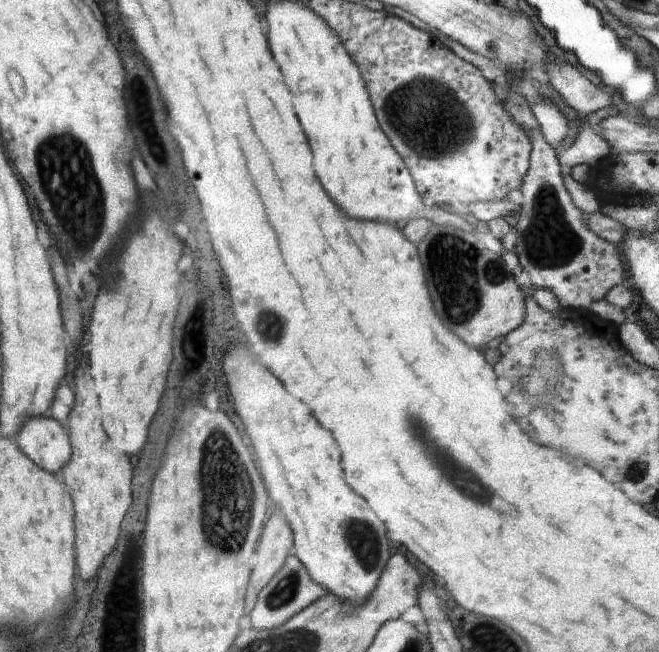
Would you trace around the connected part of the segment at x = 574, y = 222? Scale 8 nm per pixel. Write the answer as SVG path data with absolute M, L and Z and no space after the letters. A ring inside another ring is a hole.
M518 91L508 93L503 104L503 109L512 120L525 130L532 145L529 169L521 184L524 201L512 220L520 235L514 250L519 264L528 271L534 286L538 289L550 288L554 292L561 308L590 309L593 302L604 299L608 291L624 278L619 246L596 236L588 228L582 211L572 202L562 181L561 166L555 150L544 138L532 112L532 104Z

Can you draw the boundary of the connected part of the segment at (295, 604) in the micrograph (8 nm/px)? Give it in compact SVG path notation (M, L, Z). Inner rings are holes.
M289 554L282 568L274 574L272 580L260 592L258 602L256 602L254 610L250 612L250 624L258 630L272 630L272 628L284 624L285 620L306 608L311 602L328 593L324 587L321 587L321 584L312 580L307 568L298 560L298 557Z

